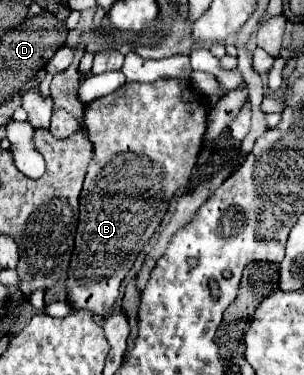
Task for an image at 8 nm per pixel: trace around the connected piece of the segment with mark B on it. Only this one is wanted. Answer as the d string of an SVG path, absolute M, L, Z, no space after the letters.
M157 79L155 83L125 83L121 89L105 95L105 97L97 97L89 103L83 103L83 117L85 117L85 129L89 133L89 139L93 143L93 159L89 163L89 169L87 169L87 177L85 177L85 183L83 183L83 191L81 191L81 197L79 197L79 227L77 227L77 235L75 235L75 249L73 249L73 257L71 257L71 267L69 267L69 273L67 273L67 291L69 291L69 301L73 307L77 309L89 309L97 315L109 315L111 309L113 309L113 303L119 295L119 287L121 287L121 281L125 279L125 275L129 273L129 269L133 267L137 255L141 253L141 249L149 243L151 235L155 233L155 229L161 225L165 213L167 213L167 207L169 207L169 201L171 197L179 191L179 189L185 189L187 183L189 183L189 177L191 177L191 171L193 171L193 165L195 165L195 159L197 155L201 153L203 149L203 137L205 137L205 131L207 131L207 121L209 121L209 103L207 103L207 97L191 97L189 101L183 101L183 91L185 89L193 89L191 85L185 85L181 79Z

